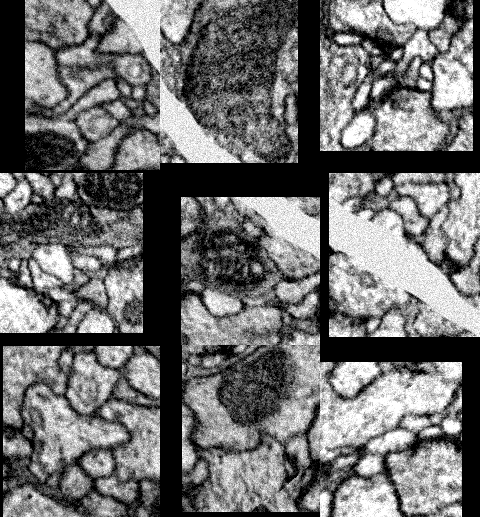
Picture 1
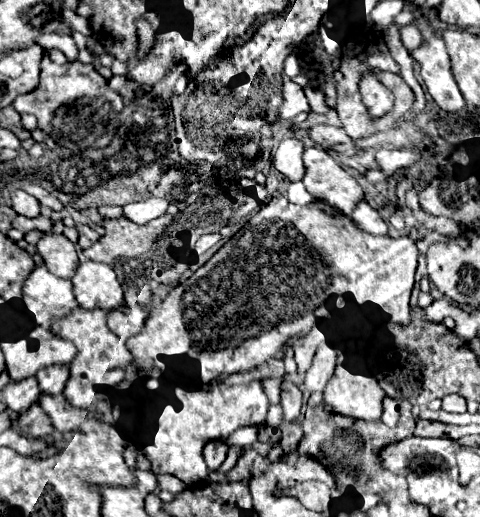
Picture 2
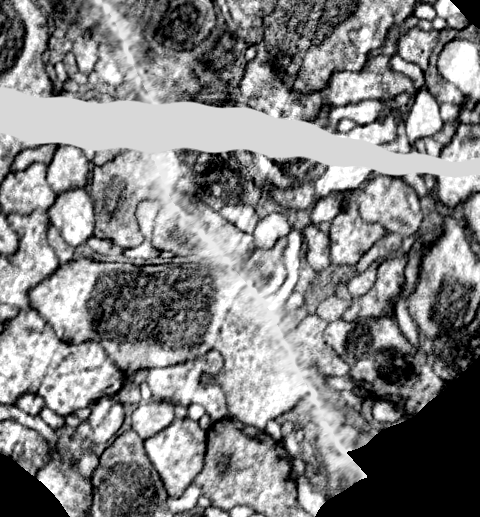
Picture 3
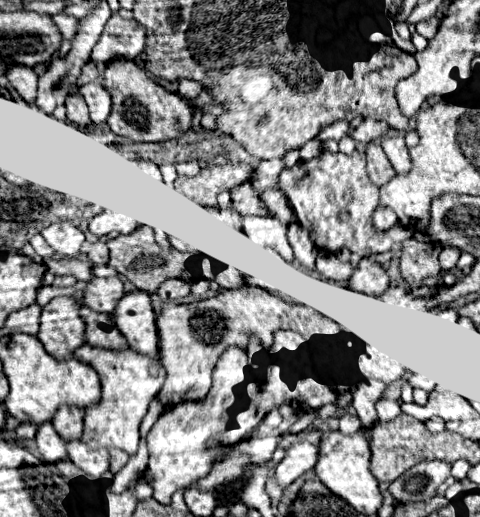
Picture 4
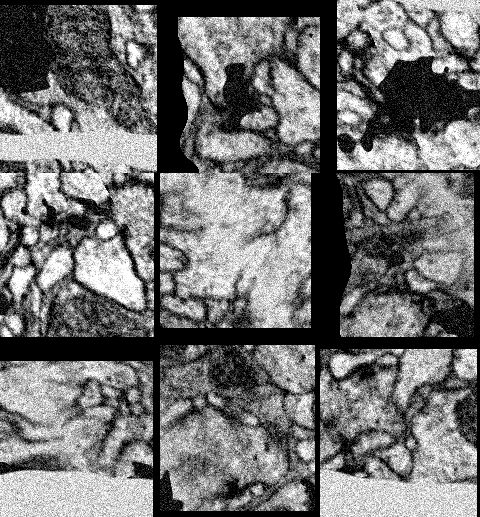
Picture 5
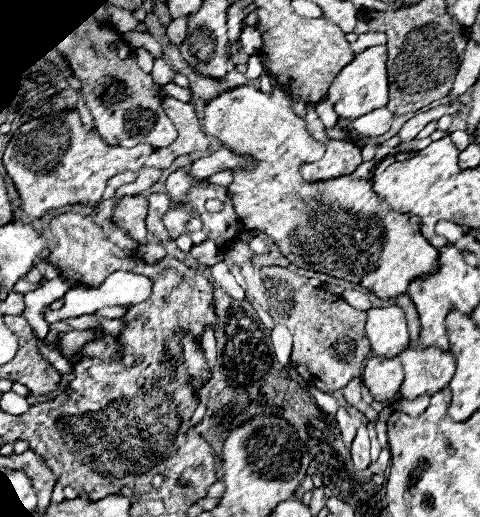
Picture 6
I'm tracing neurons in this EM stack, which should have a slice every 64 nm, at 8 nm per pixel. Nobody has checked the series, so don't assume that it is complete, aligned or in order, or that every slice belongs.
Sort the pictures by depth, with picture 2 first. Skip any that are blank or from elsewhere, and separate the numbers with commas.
2, 3, 6, 1, 5, 4

